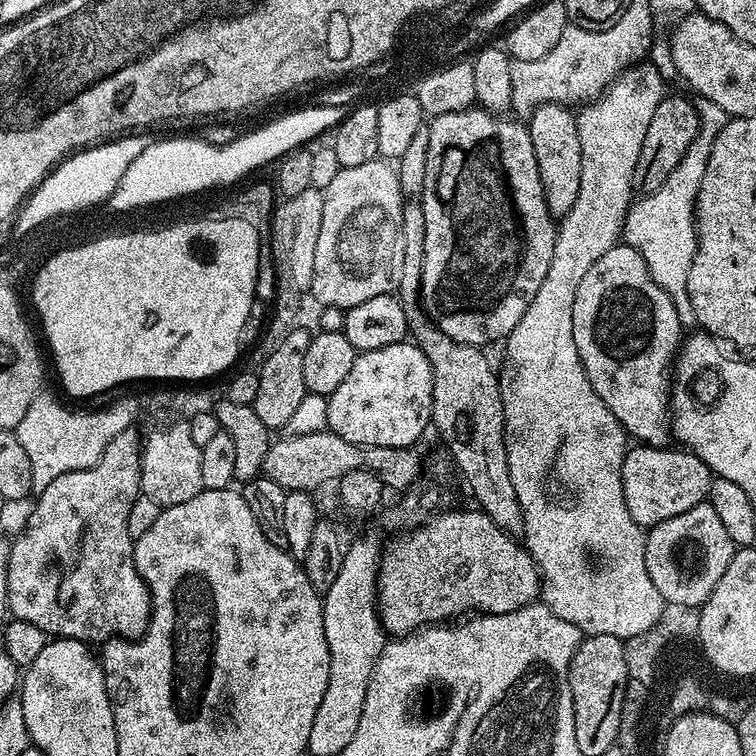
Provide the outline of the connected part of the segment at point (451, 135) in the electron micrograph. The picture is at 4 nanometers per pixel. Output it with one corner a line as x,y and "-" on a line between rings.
479,106
454,114
431,117
427,127
430,130
430,154
426,154
426,182
422,193
426,218
426,254
422,258
420,283
423,307
428,313
428,319
438,330
442,330
442,334
446,334
446,338
454,338
454,342
485,346
484,344
492,344
495,340
503,341
514,330
514,326
518,326
522,314
526,314
526,306
534,302
534,294
538,294
538,286
542,286
542,278
546,278
546,270
550,270
550,258
554,258
558,224
546,206
546,194
542,192
542,178
538,178
538,162
534,158
530,134
519,119
501,118

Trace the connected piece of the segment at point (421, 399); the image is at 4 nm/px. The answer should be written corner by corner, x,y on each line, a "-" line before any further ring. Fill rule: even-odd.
405,342
402,344
395,344
394,346
382,346
382,350
361,352
357,355
354,366
350,366
350,374
346,374
346,378
338,386
338,390
334,390
334,394
330,394
327,398
327,431
338,434
338,438
346,438
346,442
354,442
355,444
360,444
364,448
366,446
386,446
387,448
413,447
413,445
417,443
415,440
418,439
424,431
429,431
432,418
432,371
430,370
430,362
426,358
426,354
422,354
422,350
415,342

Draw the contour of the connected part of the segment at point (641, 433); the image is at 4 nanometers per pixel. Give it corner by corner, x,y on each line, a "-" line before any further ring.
623,242
615,244
610,250
606,250
606,254
602,254
602,258
598,258
598,262
594,262
594,266
590,266
590,270
586,270
586,278
582,278
582,282
578,286
578,294
574,294
574,314
572,317
574,318
574,346
578,346
578,354
580,355
584,372
588,375
590,386
598,394
600,401
607,406
610,414
614,414
614,418
618,418
618,422
633,441
649,448
669,447
670,437
672,436
672,425
670,423
670,373
673,371
674,361
682,343
682,335
680,336
682,321
678,310
674,310
674,302
670,302
666,290
662,290
662,286
658,286
658,282
654,282
654,278
646,266
642,254

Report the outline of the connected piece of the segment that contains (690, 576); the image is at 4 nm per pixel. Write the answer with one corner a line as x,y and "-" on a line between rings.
707,502
651,525
645,538
645,564
658,593
669,605
681,604
684,608
699,609
710,598
718,578
726,574
734,545
730,534
722,527
714,506

